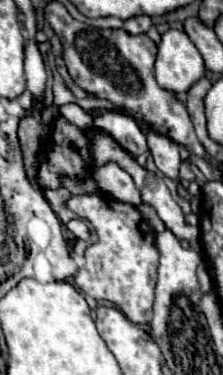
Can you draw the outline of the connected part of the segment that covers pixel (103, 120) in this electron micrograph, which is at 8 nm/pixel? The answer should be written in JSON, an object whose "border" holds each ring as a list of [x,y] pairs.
{"border":[[[108,111],[94,119],[94,127],[108,133],[110,137],[114,137],[132,155],[140,155],[140,153],[148,151],[146,137],[130,115]]]}

